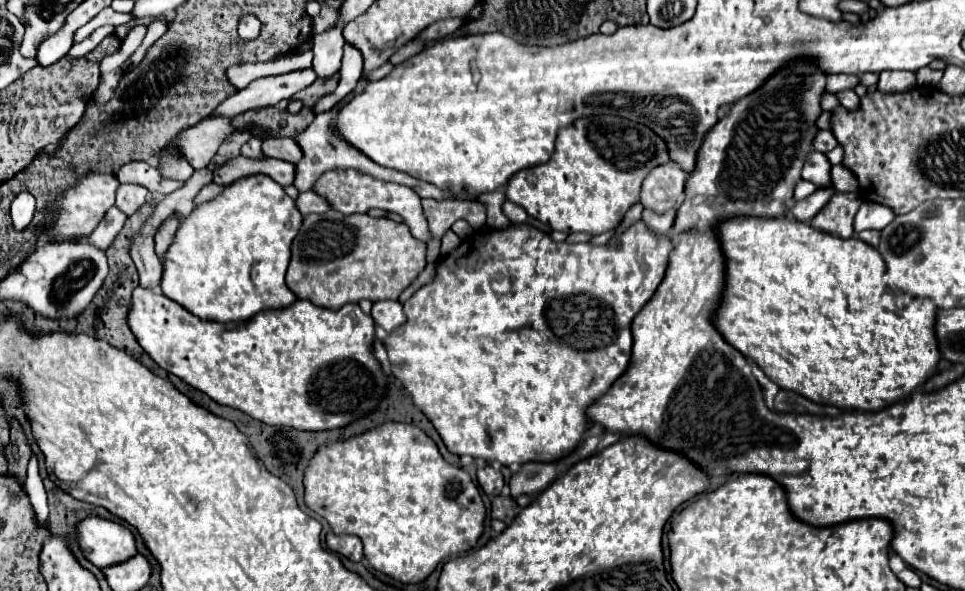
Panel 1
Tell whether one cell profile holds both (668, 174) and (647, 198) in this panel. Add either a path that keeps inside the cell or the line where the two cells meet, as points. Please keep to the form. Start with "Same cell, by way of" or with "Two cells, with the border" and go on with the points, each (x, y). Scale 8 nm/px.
Same cell, by way of (648, 189)

